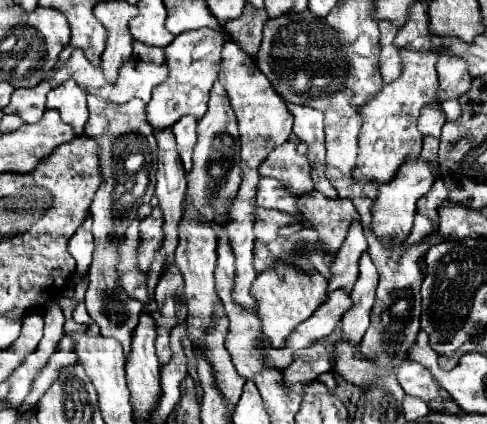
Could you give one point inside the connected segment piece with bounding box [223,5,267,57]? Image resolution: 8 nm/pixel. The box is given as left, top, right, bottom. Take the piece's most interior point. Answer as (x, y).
(246, 30)

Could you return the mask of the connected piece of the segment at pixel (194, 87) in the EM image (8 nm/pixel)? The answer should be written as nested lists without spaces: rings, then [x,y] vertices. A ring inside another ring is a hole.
[[[197,29],[181,33],[173,39],[169,47],[165,47],[165,63],[169,67],[169,77],[161,85],[153,89],[153,99],[147,103],[147,123],[155,129],[169,129],[183,115],[193,115],[201,119],[207,113],[209,91],[221,69],[221,49],[225,43],[225,35],[213,29]]]

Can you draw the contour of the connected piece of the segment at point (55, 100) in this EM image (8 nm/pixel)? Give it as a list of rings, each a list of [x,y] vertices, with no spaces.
[[[69,79],[65,85],[55,87],[47,95],[47,107],[57,109],[61,113],[63,123],[71,125],[75,135],[85,135],[85,123],[89,119],[87,97],[85,91],[81,91],[81,87],[73,83],[73,79]]]

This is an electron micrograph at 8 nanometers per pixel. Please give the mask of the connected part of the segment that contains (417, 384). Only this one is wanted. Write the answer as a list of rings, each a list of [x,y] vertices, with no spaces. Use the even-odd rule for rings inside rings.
[[[413,361],[401,363],[401,367],[397,367],[397,379],[407,395],[419,397],[425,403],[433,399],[441,399],[439,389],[433,381],[433,375],[419,363],[413,363]]]

